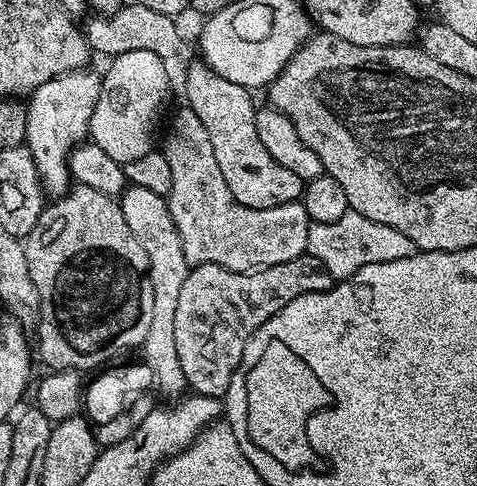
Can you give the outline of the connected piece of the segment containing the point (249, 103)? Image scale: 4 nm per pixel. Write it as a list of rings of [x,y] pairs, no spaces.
[[[195,59],[186,69],[185,104],[196,111],[208,131],[216,163],[228,182],[228,191],[232,191],[244,207],[257,209],[299,200],[303,196],[303,179],[296,171],[278,163],[260,141],[260,131],[256,131],[256,104],[250,97],[253,97],[251,90],[224,79],[224,75],[201,59]]]

